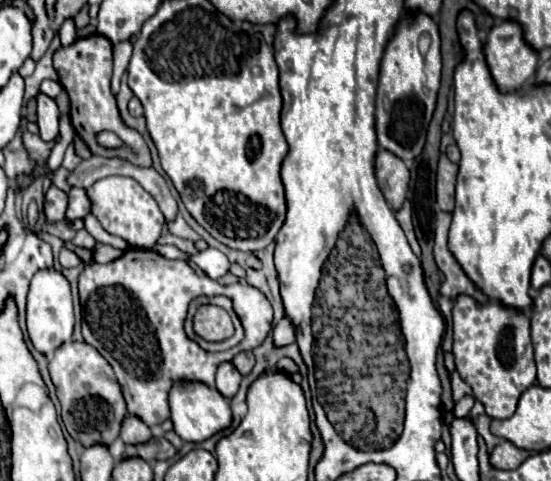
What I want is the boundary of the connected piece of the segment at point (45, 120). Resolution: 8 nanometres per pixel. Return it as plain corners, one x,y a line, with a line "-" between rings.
38,95
38,129
40,129
40,139
46,143
56,141
58,137
58,107
56,101
46,97
46,95

